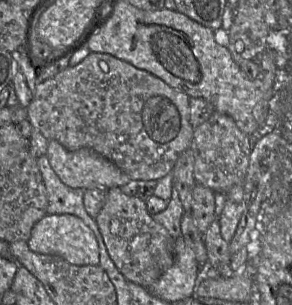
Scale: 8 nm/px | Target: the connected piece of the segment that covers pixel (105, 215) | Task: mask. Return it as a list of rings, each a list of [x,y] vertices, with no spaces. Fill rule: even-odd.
[[[120,187],[106,190],[105,204],[95,222],[111,260],[128,281],[148,288],[173,265],[175,239],[151,218],[145,201],[124,194]]]

